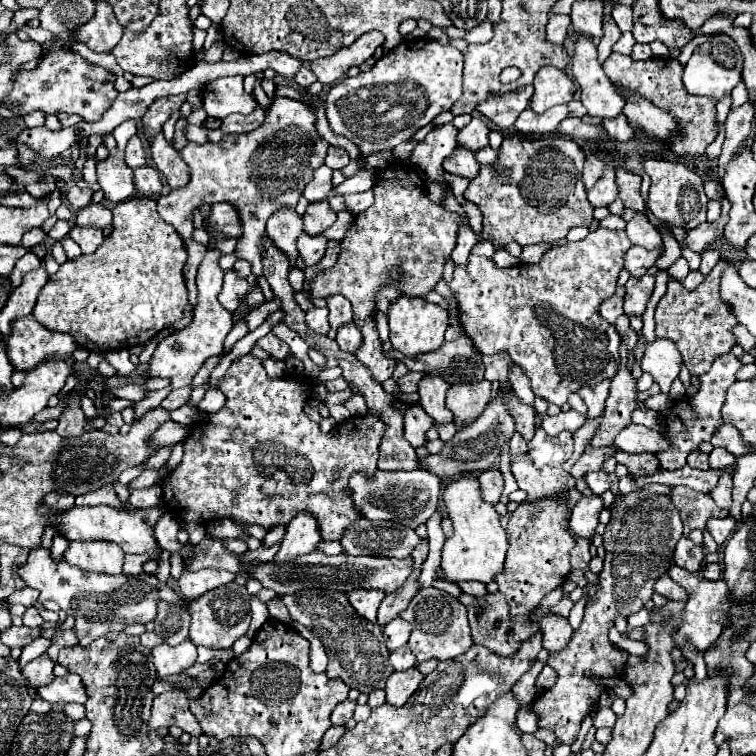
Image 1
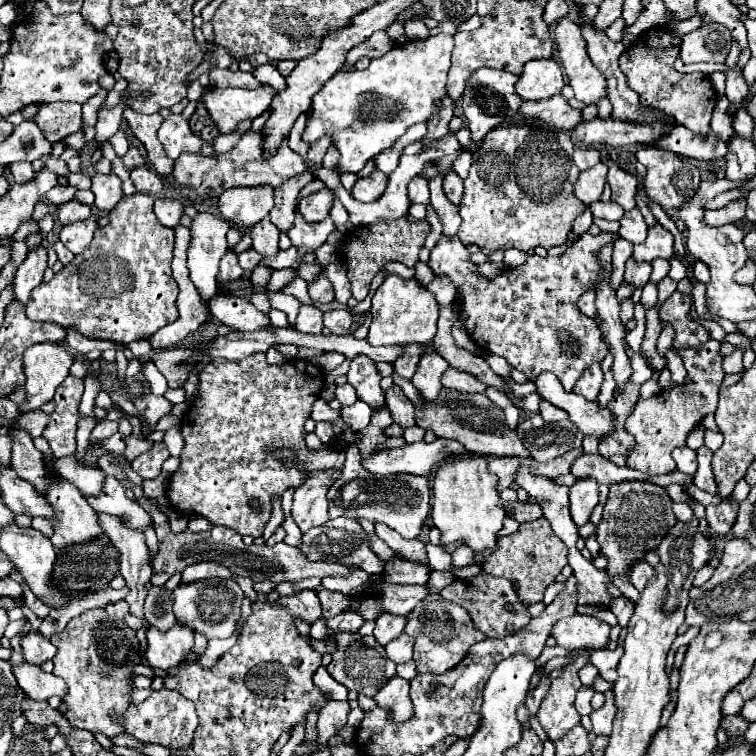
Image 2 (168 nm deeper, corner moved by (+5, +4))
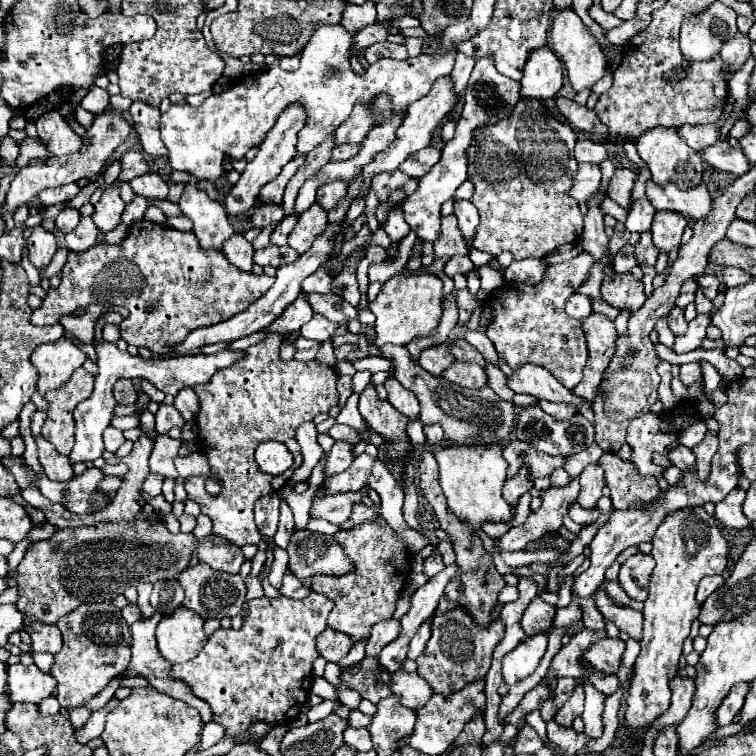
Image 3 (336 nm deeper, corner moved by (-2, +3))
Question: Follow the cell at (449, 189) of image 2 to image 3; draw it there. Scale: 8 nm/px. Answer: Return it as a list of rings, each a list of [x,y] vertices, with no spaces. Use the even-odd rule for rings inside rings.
[[[456,201],[454,203],[454,215],[458,219],[460,233],[464,235],[468,249],[472,249],[472,235],[476,235],[478,227],[478,211],[470,201]]]

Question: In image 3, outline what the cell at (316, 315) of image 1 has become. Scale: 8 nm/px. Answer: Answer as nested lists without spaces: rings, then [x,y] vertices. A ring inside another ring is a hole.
[[[314,315],[306,325],[302,325],[300,333],[302,333],[302,337],[312,339],[312,341],[326,341],[334,335],[336,329],[338,329],[338,323],[332,323],[328,319],[324,319],[322,315]]]

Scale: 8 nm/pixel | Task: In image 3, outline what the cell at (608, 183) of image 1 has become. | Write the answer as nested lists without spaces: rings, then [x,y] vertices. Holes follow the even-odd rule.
[[[580,163],[578,171],[574,175],[574,185],[570,189],[572,199],[576,201],[588,201],[600,187],[600,167],[594,163]]]

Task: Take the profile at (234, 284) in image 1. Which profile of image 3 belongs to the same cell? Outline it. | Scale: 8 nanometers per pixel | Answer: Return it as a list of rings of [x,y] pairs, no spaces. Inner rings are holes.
[[[234,233],[232,239],[224,241],[222,251],[228,257],[228,261],[234,263],[240,271],[252,271],[252,265],[254,265],[254,261],[252,261],[254,247],[252,247],[250,241],[244,239],[244,235]]]

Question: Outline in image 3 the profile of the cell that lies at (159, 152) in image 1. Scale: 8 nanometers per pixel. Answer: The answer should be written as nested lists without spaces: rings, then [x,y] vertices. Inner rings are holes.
[[[134,101],[130,107],[130,115],[132,115],[132,123],[136,133],[140,135],[140,143],[142,149],[148,155],[154,157],[164,157],[168,151],[160,139],[160,111],[158,107],[148,107],[148,103],[140,103]]]

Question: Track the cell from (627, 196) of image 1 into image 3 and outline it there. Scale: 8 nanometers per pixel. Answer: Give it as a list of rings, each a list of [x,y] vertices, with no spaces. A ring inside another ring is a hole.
[[[616,169],[612,179],[610,179],[610,185],[608,185],[608,197],[612,201],[616,201],[620,207],[624,209],[630,209],[630,193],[632,193],[632,187],[634,187],[634,179],[636,179],[636,173],[630,171],[630,169]]]

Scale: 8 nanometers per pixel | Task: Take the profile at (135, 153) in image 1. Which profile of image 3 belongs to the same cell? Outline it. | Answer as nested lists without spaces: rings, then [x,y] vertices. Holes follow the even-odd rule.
[[[138,151],[124,153],[120,157],[120,167],[122,167],[122,171],[120,171],[118,181],[130,181],[130,179],[134,179],[138,175],[148,173],[148,163],[144,161],[144,155],[138,153]]]

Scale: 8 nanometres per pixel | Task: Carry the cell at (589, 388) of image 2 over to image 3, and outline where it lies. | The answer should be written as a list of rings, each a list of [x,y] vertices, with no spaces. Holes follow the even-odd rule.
[[[600,313],[588,315],[588,319],[582,321],[586,343],[588,343],[588,363],[584,367],[582,381],[572,389],[574,395],[580,395],[582,399],[592,401],[596,397],[596,389],[602,381],[604,369],[608,367],[612,355],[614,355],[614,341],[618,337],[614,323]]]

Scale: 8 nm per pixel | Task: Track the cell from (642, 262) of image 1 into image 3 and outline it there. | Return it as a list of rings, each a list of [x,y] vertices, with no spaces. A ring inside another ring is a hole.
[[[658,211],[652,223],[654,245],[660,251],[670,251],[674,247],[680,247],[680,239],[686,227],[688,219],[684,219],[684,215],[676,215],[676,211]]]

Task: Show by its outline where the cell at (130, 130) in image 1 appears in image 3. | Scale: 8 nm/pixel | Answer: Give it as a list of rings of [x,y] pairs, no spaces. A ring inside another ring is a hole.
[[[118,161],[110,163],[110,165],[106,167],[106,171],[104,171],[104,179],[102,179],[100,189],[106,189],[106,187],[114,185],[114,181],[118,179],[118,173],[120,173],[120,163],[118,163]]]

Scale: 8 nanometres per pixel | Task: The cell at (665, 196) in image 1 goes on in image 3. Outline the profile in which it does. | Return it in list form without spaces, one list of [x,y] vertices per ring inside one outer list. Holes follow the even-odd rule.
[[[654,127],[652,131],[646,131],[640,139],[636,139],[636,149],[640,159],[650,167],[652,171],[652,179],[658,185],[666,185],[666,183],[676,183],[680,189],[688,189],[688,187],[696,187],[702,181],[702,159],[700,153],[696,153],[692,147],[688,147],[676,129],[672,127]]]

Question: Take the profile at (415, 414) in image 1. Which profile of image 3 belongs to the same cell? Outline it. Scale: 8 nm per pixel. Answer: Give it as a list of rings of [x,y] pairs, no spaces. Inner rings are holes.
[[[388,377],[384,387],[388,391],[388,401],[400,413],[404,413],[408,419],[416,419],[418,417],[418,399],[416,399],[416,395],[412,395],[412,391],[402,387],[394,377]]]

